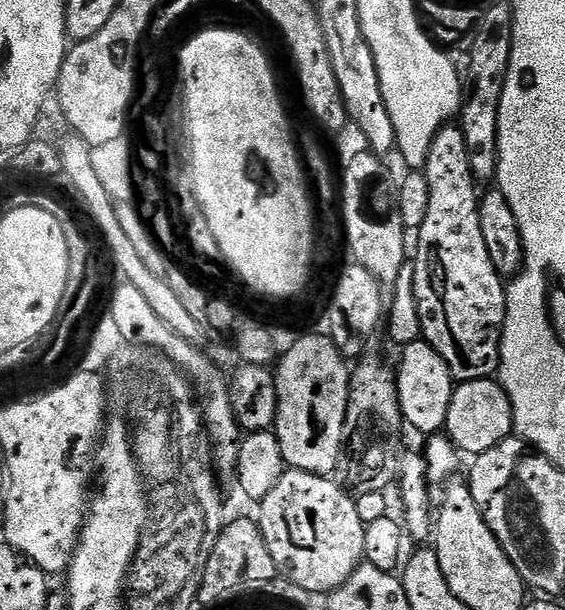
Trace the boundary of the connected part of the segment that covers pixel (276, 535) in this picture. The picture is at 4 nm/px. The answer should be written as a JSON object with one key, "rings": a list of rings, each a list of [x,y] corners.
{"rings":[[[287,470],[280,482],[276,482],[272,494],[260,501],[262,537],[279,569],[284,570],[285,575],[286,572],[290,575],[289,583],[298,584],[304,590],[327,594],[334,594],[337,588],[345,589],[355,579],[367,555],[368,525],[360,518],[355,497],[350,497],[340,485],[333,484],[332,481],[333,479],[311,472]]]}

